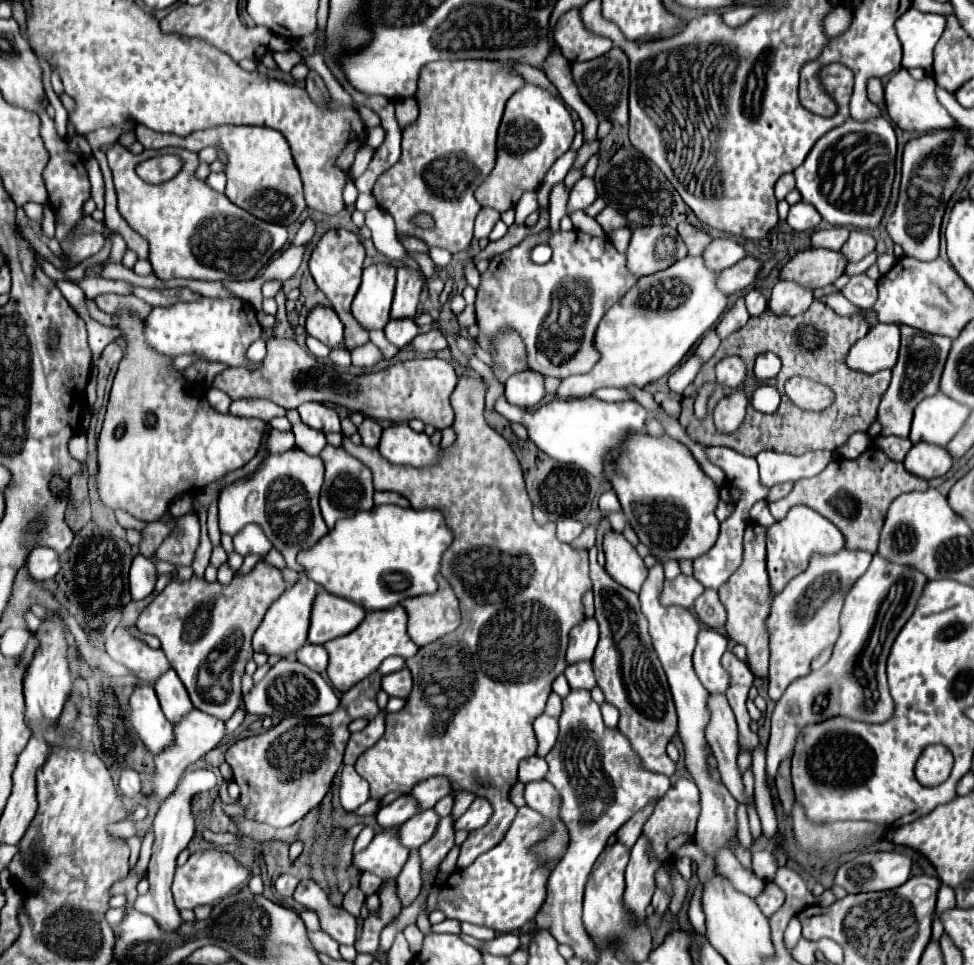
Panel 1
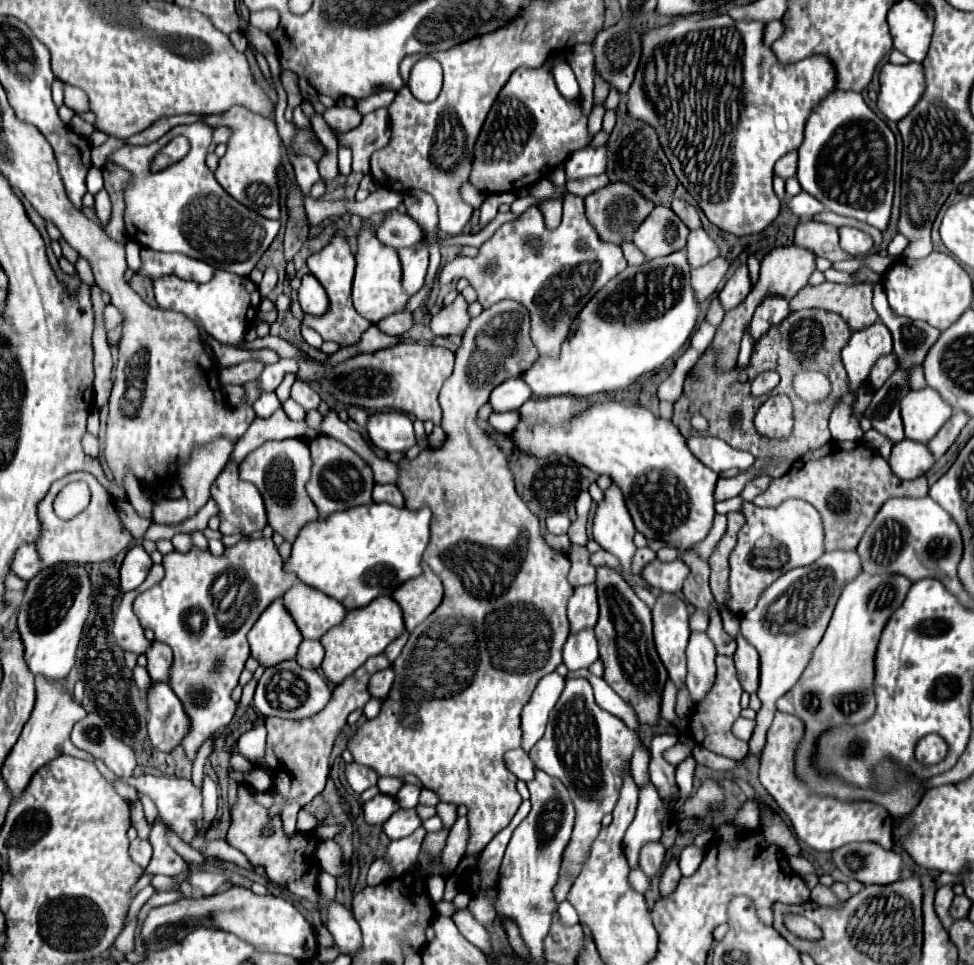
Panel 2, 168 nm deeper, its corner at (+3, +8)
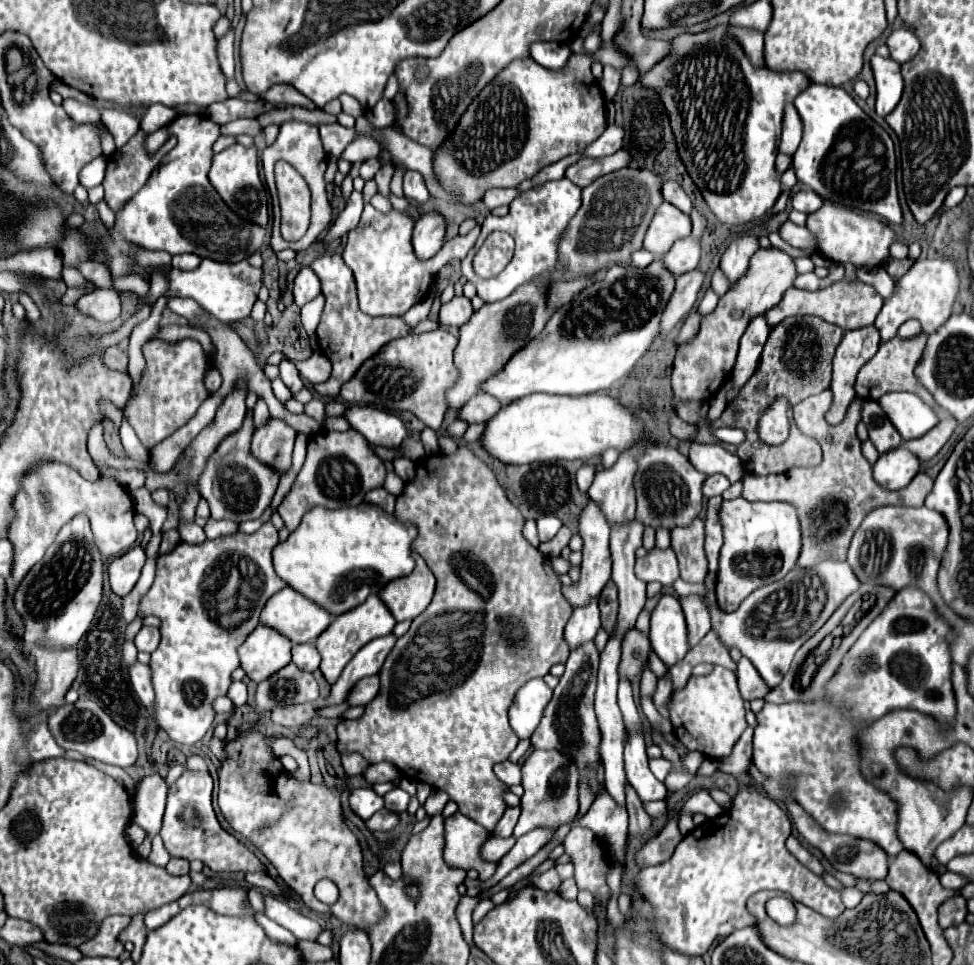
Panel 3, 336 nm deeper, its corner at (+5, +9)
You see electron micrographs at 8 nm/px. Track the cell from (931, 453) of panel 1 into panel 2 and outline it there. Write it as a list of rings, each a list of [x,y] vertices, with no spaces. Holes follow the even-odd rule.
[[[904,439],[892,447],[888,463],[896,477],[916,479],[934,465],[934,455],[928,451],[926,445]]]

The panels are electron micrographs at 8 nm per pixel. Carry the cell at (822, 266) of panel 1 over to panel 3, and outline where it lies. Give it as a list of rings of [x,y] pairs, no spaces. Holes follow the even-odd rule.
[[[778,248],[758,250],[752,256],[750,272],[720,298],[716,310],[710,316],[702,318],[698,336],[690,344],[678,346],[672,370],[672,390],[678,398],[710,400],[720,390],[720,386],[728,380],[736,364],[738,342],[746,326],[754,316],[768,312],[782,300],[784,292],[794,286],[796,274],[798,272],[794,266],[794,258],[790,258],[786,252]]]

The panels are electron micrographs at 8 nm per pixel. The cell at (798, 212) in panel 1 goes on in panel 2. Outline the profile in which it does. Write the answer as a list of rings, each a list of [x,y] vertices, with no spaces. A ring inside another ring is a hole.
[[[800,191],[796,197],[792,197],[788,201],[788,207],[800,219],[810,219],[812,215],[824,211],[824,205],[816,197],[812,197],[810,193],[806,193],[806,191]]]

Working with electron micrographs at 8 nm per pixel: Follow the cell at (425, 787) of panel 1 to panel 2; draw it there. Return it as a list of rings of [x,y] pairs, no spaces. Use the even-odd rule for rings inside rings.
[[[406,783],[406,785],[398,791],[396,801],[398,801],[398,805],[400,805],[402,809],[412,809],[412,807],[418,805],[418,795],[420,795],[420,787]]]

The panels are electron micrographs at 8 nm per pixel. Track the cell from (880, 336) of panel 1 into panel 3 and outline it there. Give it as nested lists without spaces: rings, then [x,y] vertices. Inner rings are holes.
[[[864,326],[864,328],[858,328],[858,330],[848,330],[844,334],[844,338],[838,344],[836,354],[834,354],[834,374],[832,374],[832,386],[830,386],[832,394],[834,394],[834,400],[832,400],[830,410],[826,412],[826,422],[828,424],[840,424],[846,418],[846,412],[848,412],[852,400],[856,398],[856,392],[854,392],[856,374],[878,352],[878,346],[880,346],[880,332],[874,326]]]

